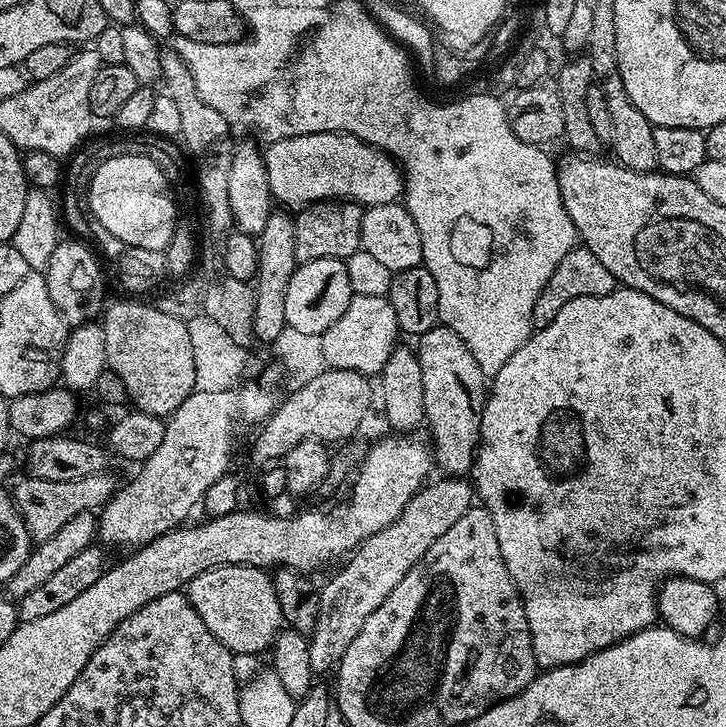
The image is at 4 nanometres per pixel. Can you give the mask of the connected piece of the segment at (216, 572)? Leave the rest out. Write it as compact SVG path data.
M245 564L211 568L186 585L186 595L194 610L198 610L198 618L206 622L206 630L235 655L267 653L285 623L273 577L262 568Z

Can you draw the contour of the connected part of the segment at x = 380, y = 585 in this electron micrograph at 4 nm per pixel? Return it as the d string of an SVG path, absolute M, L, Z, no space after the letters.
M433 479L425 483L406 504L406 510L390 526L386 526L386 530L378 530L378 534L363 540L355 552L335 569L337 572L325 582L324 589L319 589L317 622L308 639L313 673L331 673L340 667L342 654L346 654L350 642L358 638L366 618L370 618L370 614L374 614L386 598L390 598L394 586L410 574L426 550L430 550L430 546L434 546L434 542L438 542L438 538L442 538L442 534L446 534L446 530L450 530L462 514L473 508L474 488L467 479L440 479L444 480Z

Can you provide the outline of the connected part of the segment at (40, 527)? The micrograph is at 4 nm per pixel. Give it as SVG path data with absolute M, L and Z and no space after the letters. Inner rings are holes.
M102 471L74 482L46 482L37 476L28 476L18 481L16 492L14 488L14 499L28 535L36 542L54 538L54 534L58 534L58 530L62 530L62 526L74 518L74 514L96 512L103 508L118 488L115 478L108 475L107 471Z

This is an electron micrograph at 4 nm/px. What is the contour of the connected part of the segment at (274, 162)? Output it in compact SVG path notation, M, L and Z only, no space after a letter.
M311 132L294 138L273 140L267 147L263 149L263 154L272 198L277 205L288 210L306 208L322 200L342 200L361 206L394 204L401 199L404 191L404 173L400 165L382 149L345 132Z

